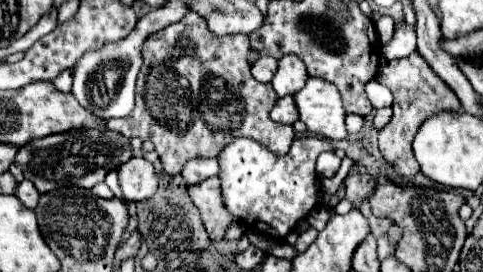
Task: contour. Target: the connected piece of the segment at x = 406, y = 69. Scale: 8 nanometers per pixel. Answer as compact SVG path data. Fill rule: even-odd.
M419 52L409 54L407 58L401 60L391 60L389 64L381 66L377 80L387 86L395 100L393 100L393 116L385 128L379 130L379 150L385 156L385 160L399 172L399 174L417 174L419 164L413 156L411 142L425 118L439 110L451 110L451 112L461 112L461 102L453 94L453 90L427 66L427 62L421 58Z

